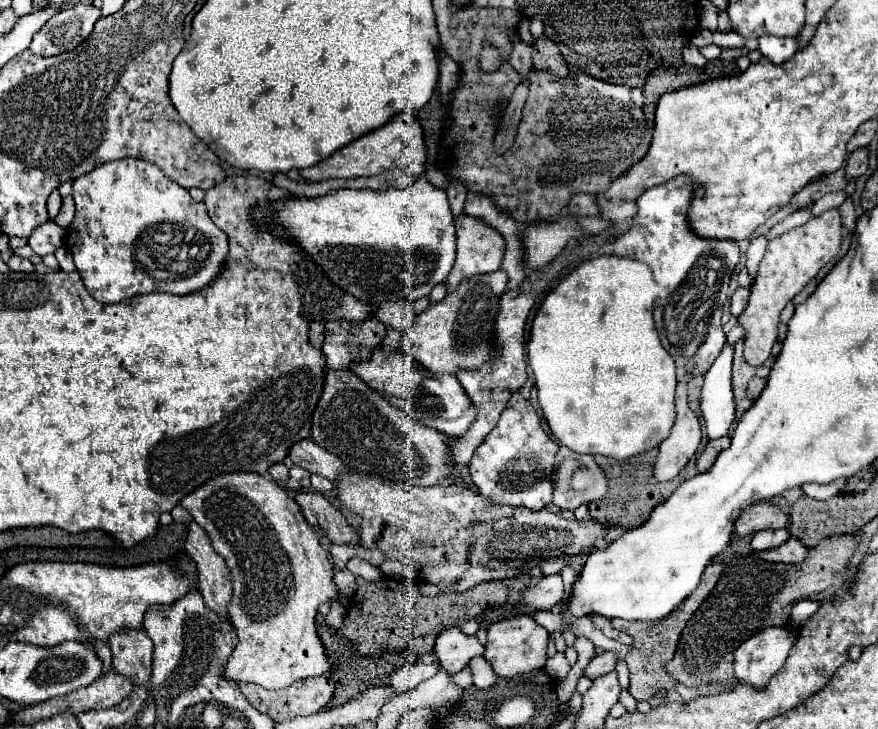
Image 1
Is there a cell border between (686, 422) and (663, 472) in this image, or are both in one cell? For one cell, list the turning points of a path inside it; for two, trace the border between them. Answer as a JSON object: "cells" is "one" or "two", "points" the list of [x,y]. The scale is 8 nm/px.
{"cells":"one","points":[[678,448]]}

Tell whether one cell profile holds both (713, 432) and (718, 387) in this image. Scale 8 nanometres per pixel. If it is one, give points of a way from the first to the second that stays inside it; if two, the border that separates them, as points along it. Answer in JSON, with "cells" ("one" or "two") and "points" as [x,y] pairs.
{"cells":"one","points":[[717,410]]}

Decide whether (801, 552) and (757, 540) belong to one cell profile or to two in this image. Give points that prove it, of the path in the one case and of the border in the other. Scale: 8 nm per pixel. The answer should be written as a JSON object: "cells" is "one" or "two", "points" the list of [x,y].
{"cells":"two","points":[[759,554],[765,550],[772,550],[777,548],[777,546],[781,546],[781,544],[785,544],[792,537]]}

